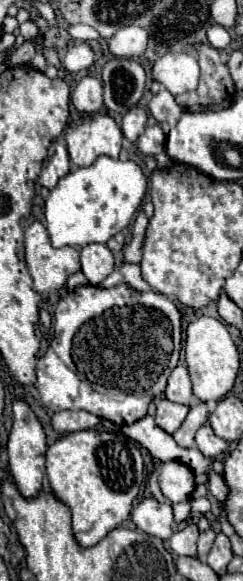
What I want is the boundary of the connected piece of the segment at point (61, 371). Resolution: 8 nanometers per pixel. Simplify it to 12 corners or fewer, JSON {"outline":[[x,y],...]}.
{"outline":[[160,293],[60,299],[36,385],[50,411],[142,419],[178,365]]}

